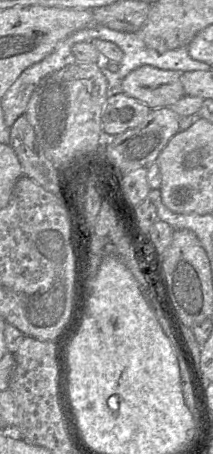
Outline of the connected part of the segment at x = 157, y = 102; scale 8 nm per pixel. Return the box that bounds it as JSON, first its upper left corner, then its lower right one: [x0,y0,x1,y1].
[120,65,185,109]

